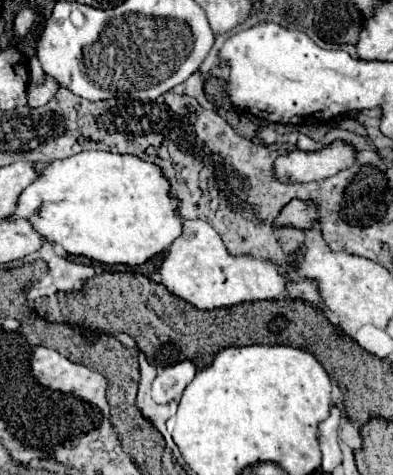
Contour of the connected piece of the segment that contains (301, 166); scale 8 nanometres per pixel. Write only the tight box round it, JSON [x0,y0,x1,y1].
[274,141,354,183]

